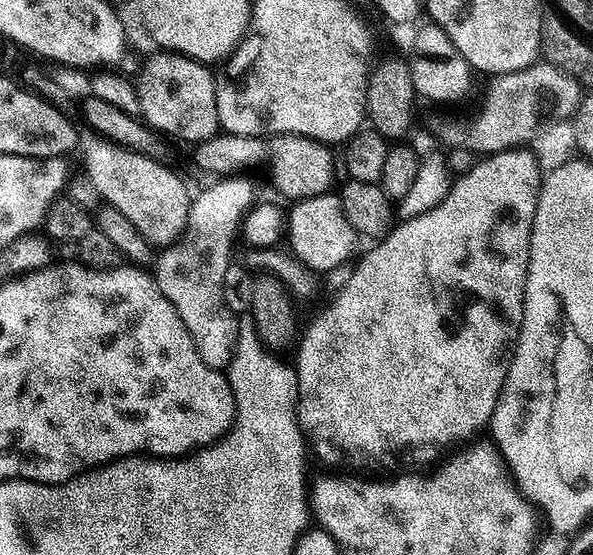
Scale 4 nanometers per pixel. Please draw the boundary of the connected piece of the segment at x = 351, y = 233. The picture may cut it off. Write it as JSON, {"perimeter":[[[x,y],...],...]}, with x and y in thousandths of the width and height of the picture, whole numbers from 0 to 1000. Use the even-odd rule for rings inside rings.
{"perimeter":[[[551,348],[518,359],[504,359],[491,373],[496,375],[487,375],[486,380],[486,440],[489,438],[491,445],[487,450],[496,465],[508,470],[514,481],[523,483],[531,492],[563,488],[575,474],[587,472],[585,476],[589,476],[599,465],[597,443],[607,436],[607,425],[604,418],[594,413],[594,405],[587,405],[587,391],[580,391],[575,350]]]}

